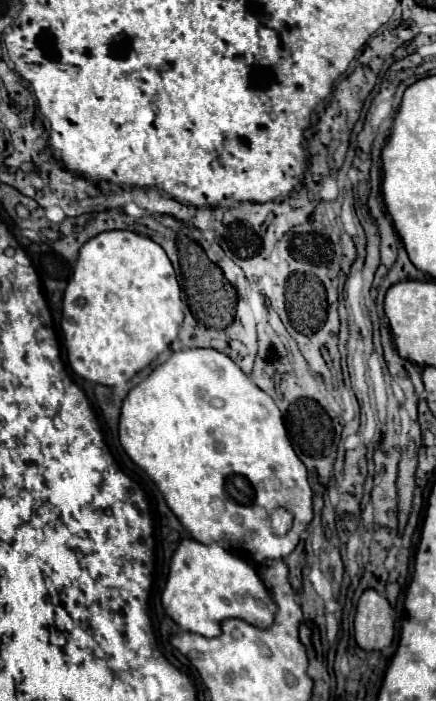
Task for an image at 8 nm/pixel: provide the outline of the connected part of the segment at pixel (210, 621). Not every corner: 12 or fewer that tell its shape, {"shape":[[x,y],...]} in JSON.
{"shape":[[184,539],[162,607],[184,629],[266,629],[276,603],[248,561]]}

